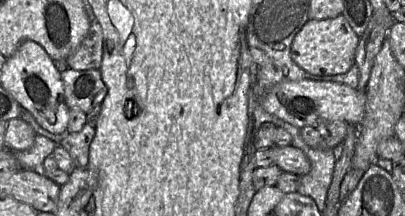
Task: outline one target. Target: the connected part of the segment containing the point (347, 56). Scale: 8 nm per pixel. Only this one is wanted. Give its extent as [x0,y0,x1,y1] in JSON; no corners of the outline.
[291,16,359,76]

